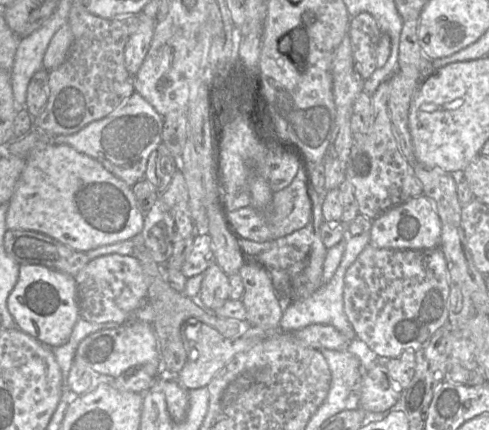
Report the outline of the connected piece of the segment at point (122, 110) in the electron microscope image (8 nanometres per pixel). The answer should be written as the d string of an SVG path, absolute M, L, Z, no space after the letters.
M135 91L105 118L89 123L75 134L54 136L53 143L69 145L98 160L109 172L132 187L145 178L148 158L162 143L163 122L164 117Z

